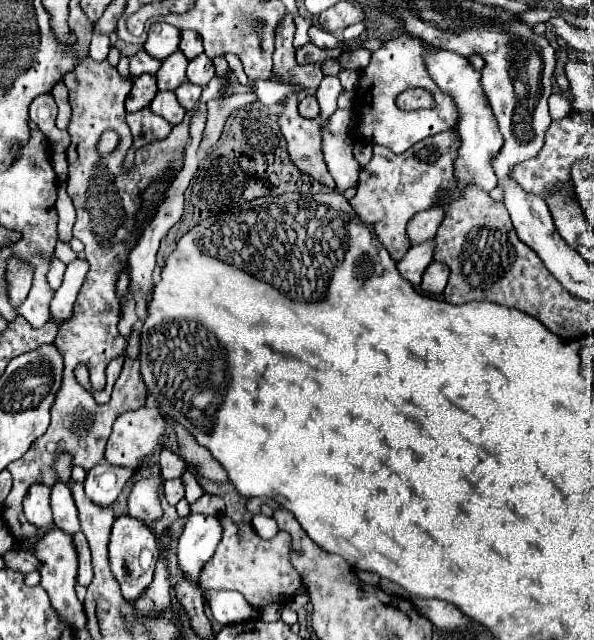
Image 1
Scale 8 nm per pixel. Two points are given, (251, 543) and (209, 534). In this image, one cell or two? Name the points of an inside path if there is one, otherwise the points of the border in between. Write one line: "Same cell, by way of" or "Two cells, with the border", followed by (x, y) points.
Two cells, with the border (201, 589), (201, 572), (204, 570), (205, 564), (214, 556), (218, 543), (220, 543), (220, 539), (222, 538), (220, 517)

